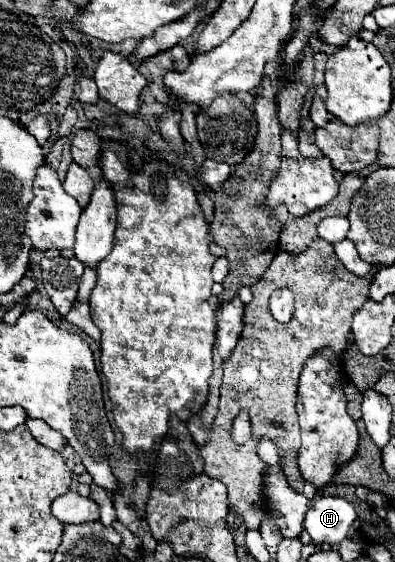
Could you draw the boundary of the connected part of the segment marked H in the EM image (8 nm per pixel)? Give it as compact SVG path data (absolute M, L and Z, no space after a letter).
M319 497L305 515L305 531L317 545L335 545L349 535L355 519L357 515L349 501L341 497Z

